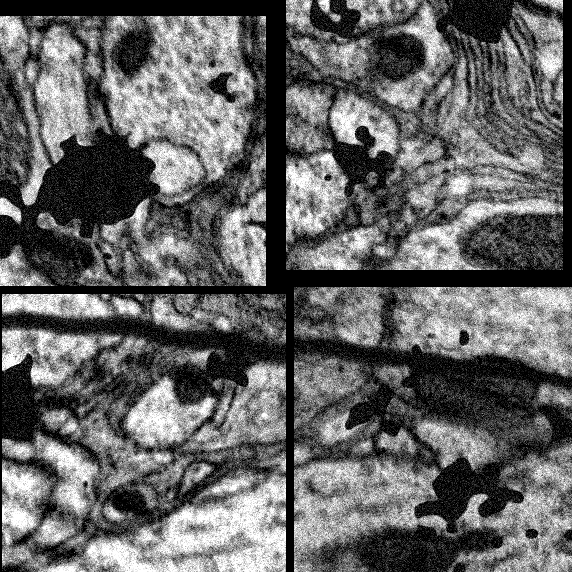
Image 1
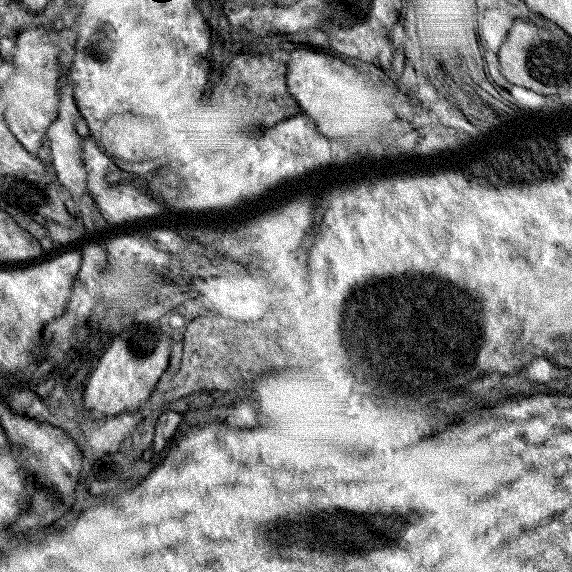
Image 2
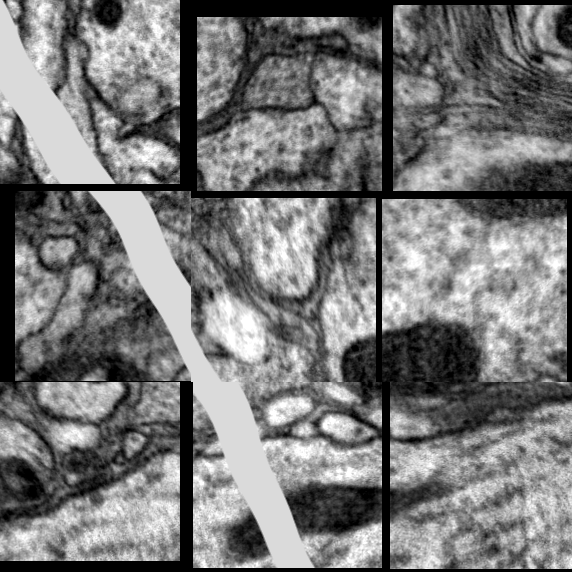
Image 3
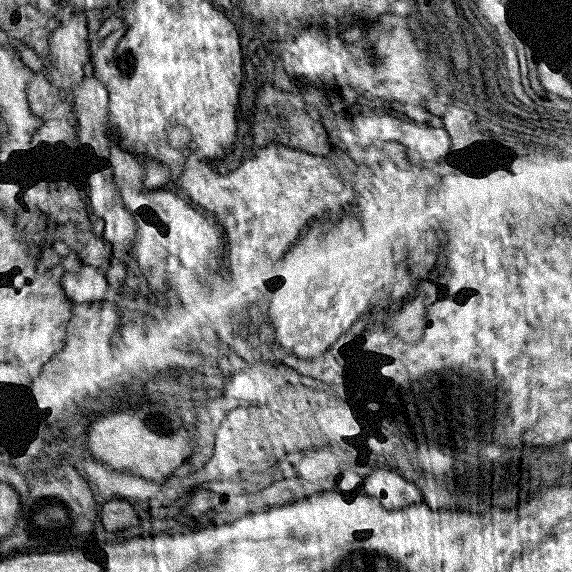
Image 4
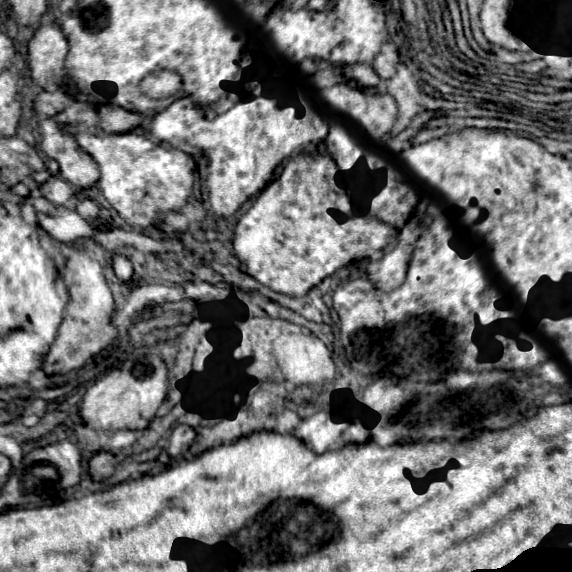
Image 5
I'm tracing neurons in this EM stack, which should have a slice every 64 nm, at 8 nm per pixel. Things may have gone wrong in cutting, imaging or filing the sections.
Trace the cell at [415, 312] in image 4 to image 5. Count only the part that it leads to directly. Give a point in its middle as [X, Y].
[389, 272]

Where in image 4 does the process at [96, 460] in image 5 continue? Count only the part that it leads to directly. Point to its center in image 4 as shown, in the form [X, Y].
[120, 514]

